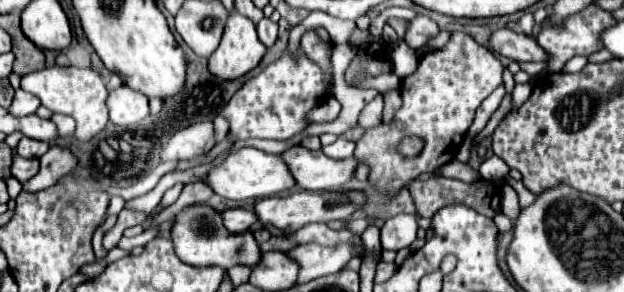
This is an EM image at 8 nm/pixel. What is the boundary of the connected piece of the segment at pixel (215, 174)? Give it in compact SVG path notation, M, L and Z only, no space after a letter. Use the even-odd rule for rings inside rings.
M243 148L239 152L229 154L221 166L213 168L213 172L209 174L209 186L215 190L215 194L223 198L247 200L247 198L265 198L289 192L291 188L295 188L295 178L279 154L267 154L263 150Z

